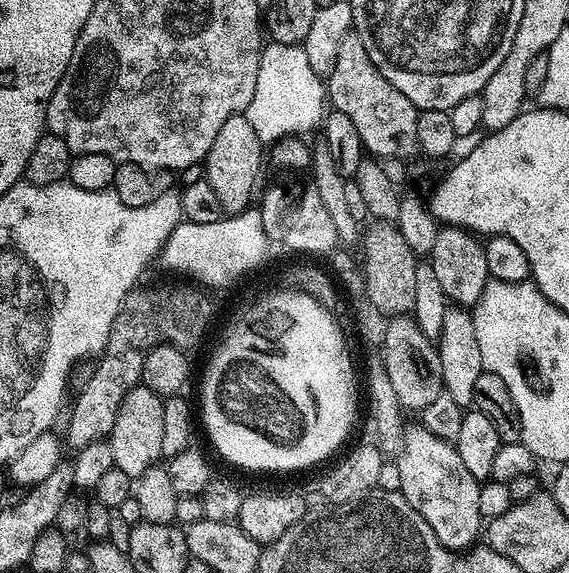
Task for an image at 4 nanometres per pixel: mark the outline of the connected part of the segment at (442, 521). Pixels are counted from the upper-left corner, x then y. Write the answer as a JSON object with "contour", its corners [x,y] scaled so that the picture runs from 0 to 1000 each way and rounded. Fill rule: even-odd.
{"contour":[[[742,742],[717,743],[710,756],[710,785],[699,799],[705,818],[705,857],[712,874],[747,902],[754,923],[775,951],[791,962],[814,965],[845,934],[845,908],[838,888],[838,860],[845,843],[817,818],[817,805],[803,791],[798,771],[754,756]]]}

